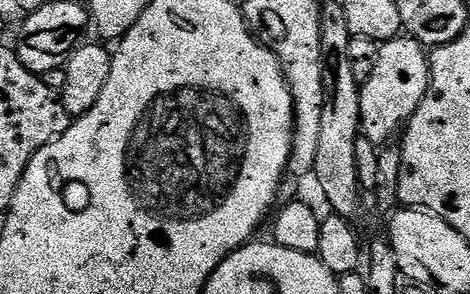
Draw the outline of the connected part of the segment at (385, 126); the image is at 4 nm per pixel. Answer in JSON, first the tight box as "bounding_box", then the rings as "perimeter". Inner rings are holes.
{"bounding_box":[359,34,430,146],"perimeter":[[[400,34],[394,40],[382,41],[379,44],[377,66],[373,69],[369,82],[362,84],[359,89],[361,136],[376,146],[394,141],[406,129],[417,106],[421,106],[430,81],[429,52],[418,40]]]}

